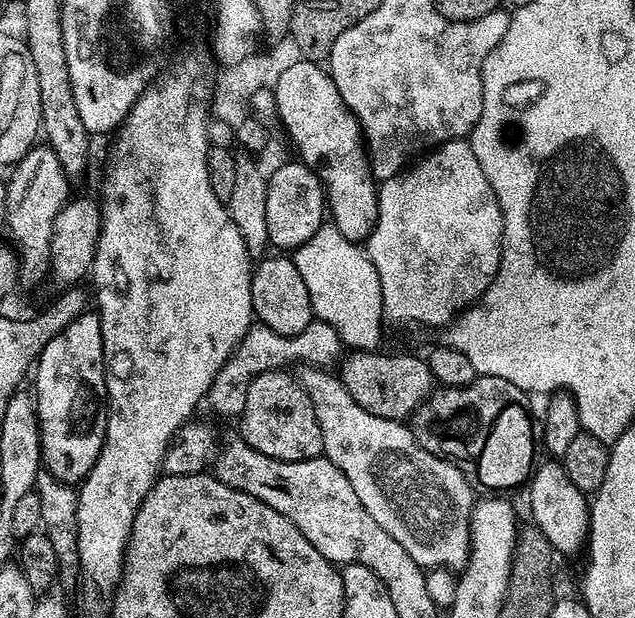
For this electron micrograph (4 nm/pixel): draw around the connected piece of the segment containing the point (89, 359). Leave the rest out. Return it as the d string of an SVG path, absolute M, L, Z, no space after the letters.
M85 312L67 326L62 332L58 332L58 336L54 336L54 340L50 340L50 344L46 344L46 348L40 354L38 361L34 366L34 378L36 374L36 390L34 389L34 397L36 399L36 419L40 425L40 456L42 459L43 469L49 470L59 482L69 484L79 484L84 481L84 477L90 472L90 468L94 468L94 464L98 460L98 452L102 452L102 444L104 443L104 429L106 428L106 420L108 419L108 411L106 409L106 391L104 388L104 345L102 344L102 328L100 327L100 316L96 312Z

